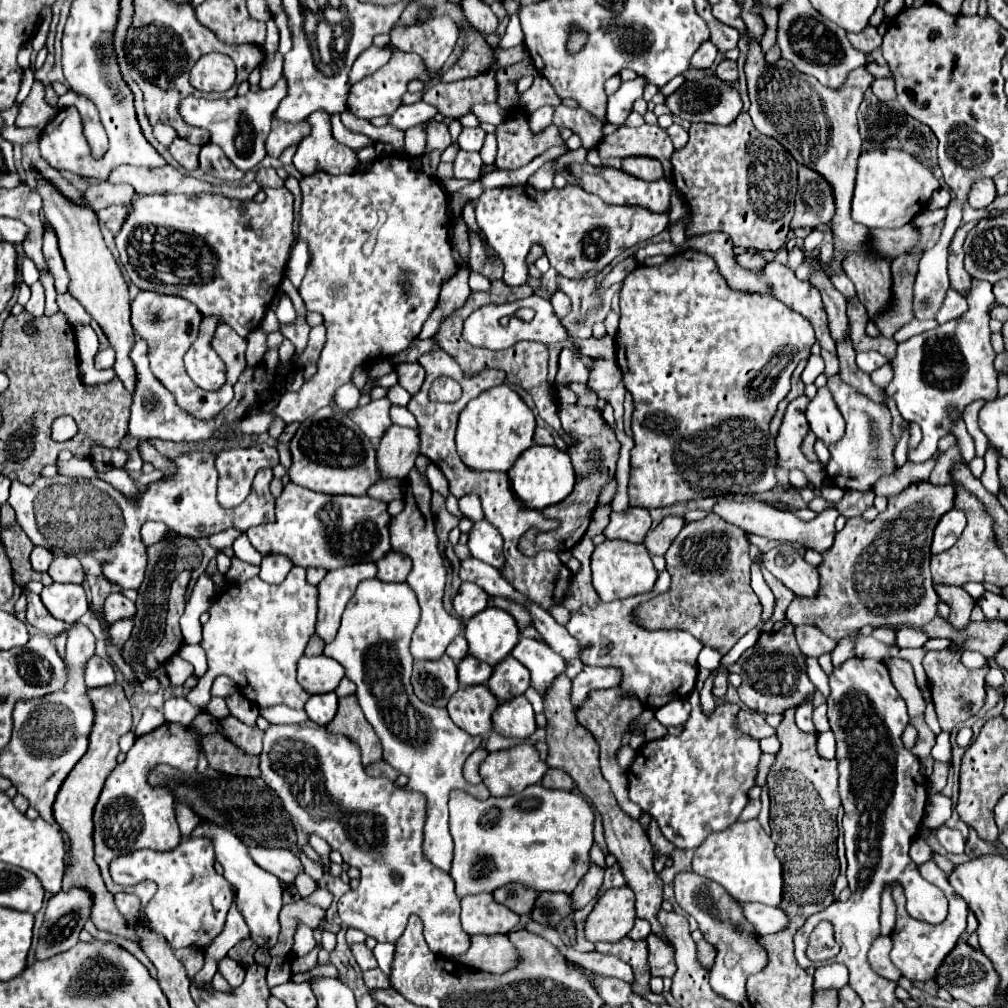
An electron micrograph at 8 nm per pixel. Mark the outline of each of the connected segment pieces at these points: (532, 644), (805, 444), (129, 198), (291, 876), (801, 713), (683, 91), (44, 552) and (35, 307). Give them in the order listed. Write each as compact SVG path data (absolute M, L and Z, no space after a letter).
M520 638L516 648L512 650L512 656L518 658L528 670L530 670L530 682L532 688L544 698L552 686L552 682L566 672L566 660L560 658L556 652L550 650L550 646L530 640L530 638Z
M810 432L810 434L802 440L802 446L800 446L802 452L806 454L806 458L808 458L810 462L816 462L816 460L818 460L818 458L816 458L816 452L814 452L814 442L816 442L816 436Z
M94 182L84 192L84 196L88 200L88 208L98 212L112 204L132 206L132 202L136 202L136 198L142 198L144 194L136 194L136 190L132 190L132 186L112 186L110 182L100 182L100 184Z
M250 846L250 856L252 860L278 876L282 882L294 882L298 874L304 872L304 866L298 856L294 856L290 850L280 850L280 848L262 848L262 846Z
M802 704L796 708L796 726L806 734L816 734L816 728L812 724L812 710L814 710L812 704Z
M716 76L702 78L700 82L686 82L682 84L674 94L666 98L666 106L672 114L680 116L688 122L710 122L710 124L730 124L736 120L736 116L742 112L742 98L734 84L726 84Z
M34 546L32 556L30 556L30 562L32 562L32 568L34 568L34 570L46 572L48 566L50 566L50 562L52 562L52 558L54 558L54 554L48 552L48 548L44 548L44 546Z
M36 282L32 286L32 296L30 296L30 300L28 300L28 304L24 308L32 316L42 316L44 314L44 290L42 290L40 282Z

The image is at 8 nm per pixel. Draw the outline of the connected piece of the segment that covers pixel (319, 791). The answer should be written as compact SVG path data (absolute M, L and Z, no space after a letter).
M310 720L296 726L272 724L264 736L260 770L264 782L282 798L284 808L304 832L324 838L332 850L342 854L346 864L356 866L362 872L360 886L338 900L338 914L348 928L362 930L376 942L394 944L404 932L408 916L418 914L424 922L426 944L434 954L450 958L468 950L468 934L460 926L460 898L454 892L454 882L448 874L434 868L422 852L422 826L426 816L424 796L398 788L388 778L368 776L360 762L360 748L354 742L348 742L342 734L330 734L324 726Z

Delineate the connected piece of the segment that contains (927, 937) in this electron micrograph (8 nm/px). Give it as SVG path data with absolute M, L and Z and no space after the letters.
M932 860L924 862L918 866L920 876L928 882L934 882L948 898L950 902L950 910L948 916L942 924L928 924L928 922L920 922L916 918L912 918L906 912L906 900L904 900L904 888L896 882L892 888L892 898L896 904L896 926L890 934L892 938L892 950L890 950L890 960L892 964L902 972L904 978L912 980L912 982L928 982L936 978L936 970L940 968L940 962L944 962L944 958L954 950L956 942L960 940L962 932L966 930L966 916L968 916L968 904L954 894L952 886L946 880L946 872L942 872Z

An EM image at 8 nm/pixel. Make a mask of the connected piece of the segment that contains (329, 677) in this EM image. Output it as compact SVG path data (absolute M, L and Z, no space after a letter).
M302 656L298 662L298 682L308 694L332 692L344 678L344 668L328 656Z

